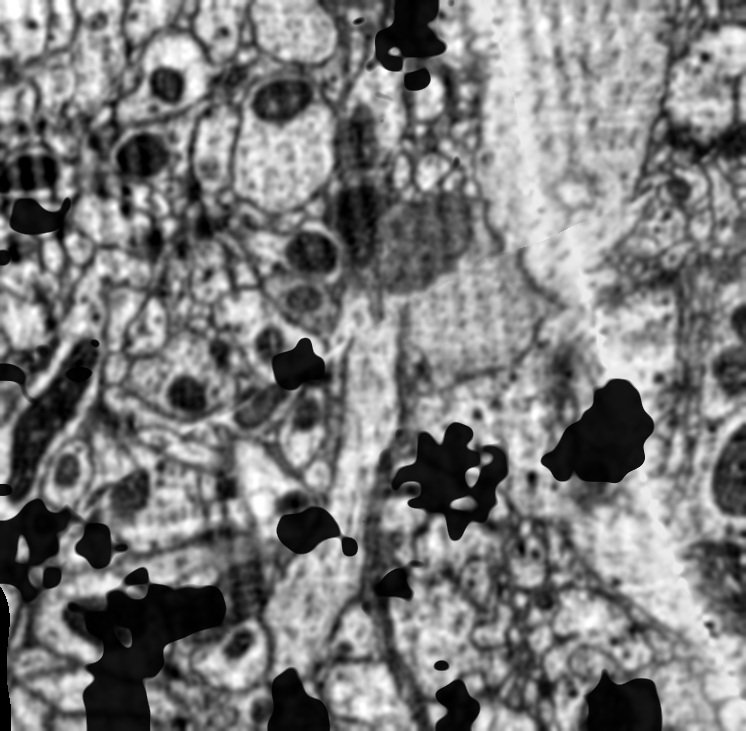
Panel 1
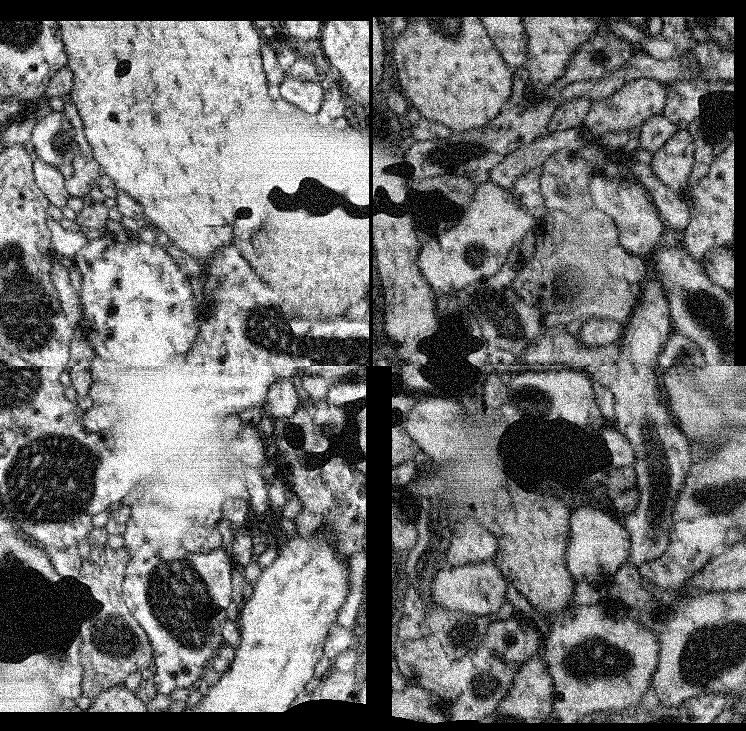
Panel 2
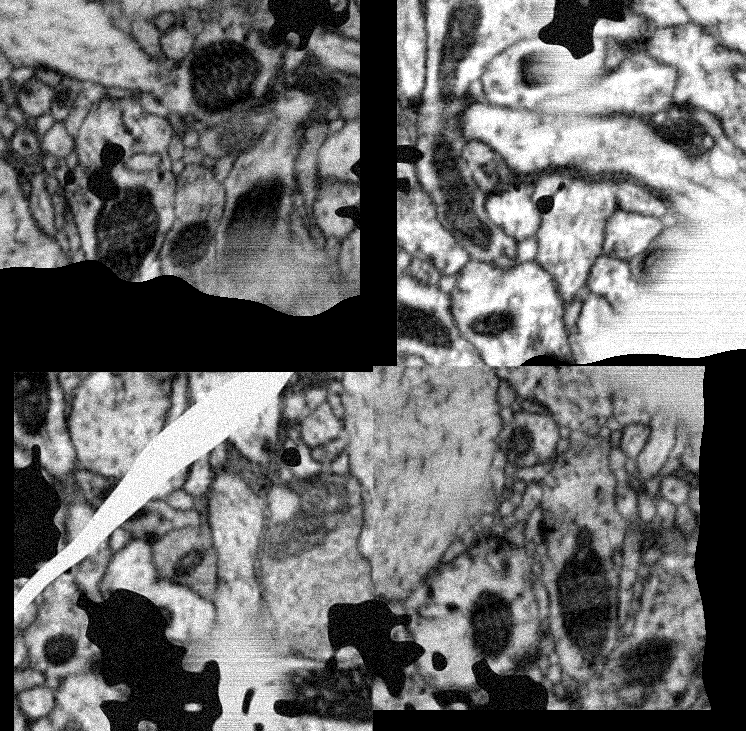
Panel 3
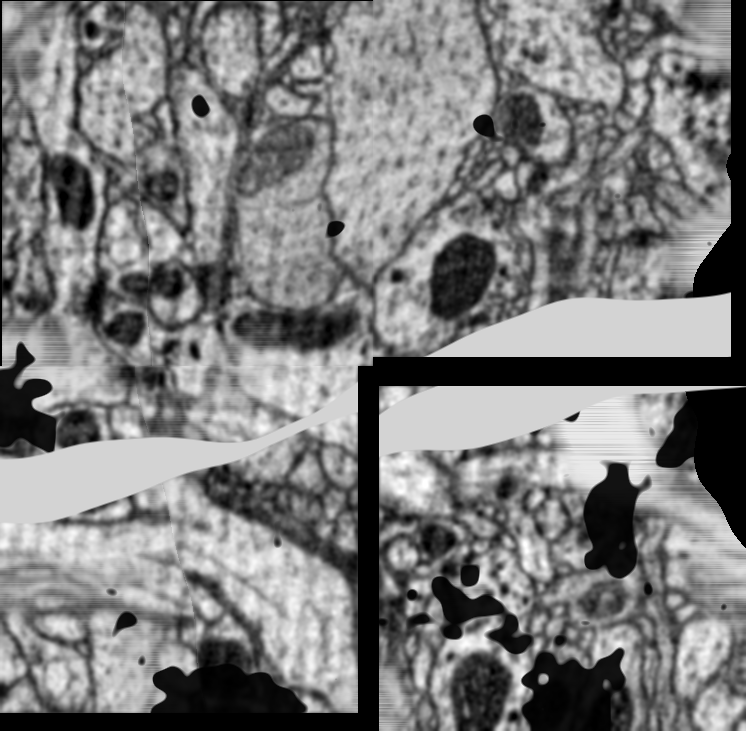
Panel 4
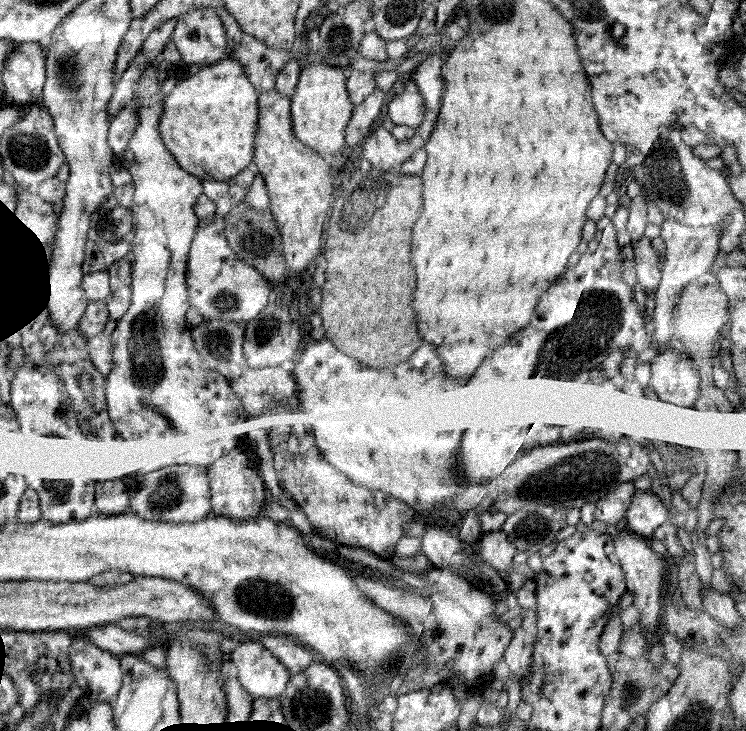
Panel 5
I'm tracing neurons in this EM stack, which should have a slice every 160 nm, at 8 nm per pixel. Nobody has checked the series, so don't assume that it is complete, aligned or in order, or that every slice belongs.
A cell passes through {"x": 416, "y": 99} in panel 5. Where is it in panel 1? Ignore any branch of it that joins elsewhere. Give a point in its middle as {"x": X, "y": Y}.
{"x": 429, "y": 172}

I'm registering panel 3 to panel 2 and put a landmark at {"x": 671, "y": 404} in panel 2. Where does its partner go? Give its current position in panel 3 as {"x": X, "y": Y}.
{"x": 417, "y": 84}

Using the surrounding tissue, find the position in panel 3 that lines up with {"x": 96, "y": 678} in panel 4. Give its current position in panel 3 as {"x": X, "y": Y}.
{"x": 538, "y": 260}

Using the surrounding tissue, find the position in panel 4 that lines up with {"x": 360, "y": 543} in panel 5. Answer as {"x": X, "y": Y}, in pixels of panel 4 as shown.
{"x": 263, "y": 476}

